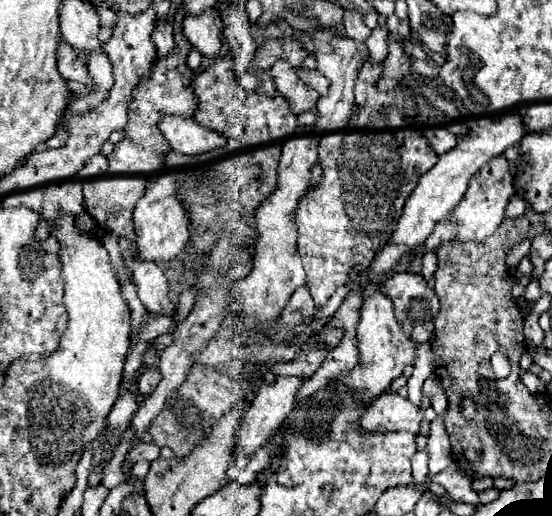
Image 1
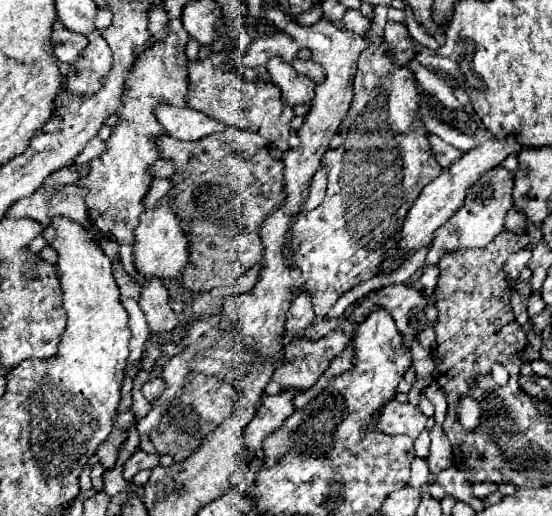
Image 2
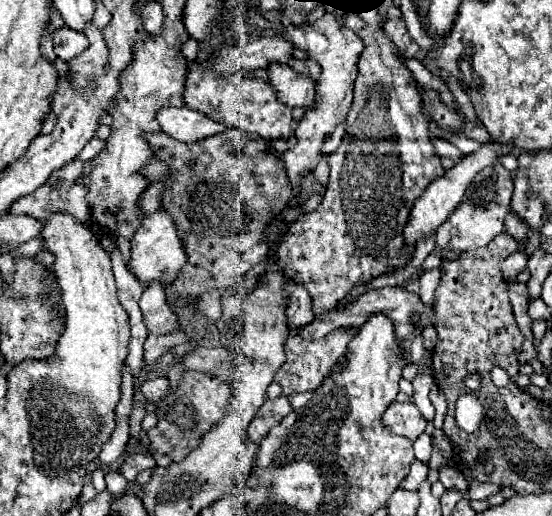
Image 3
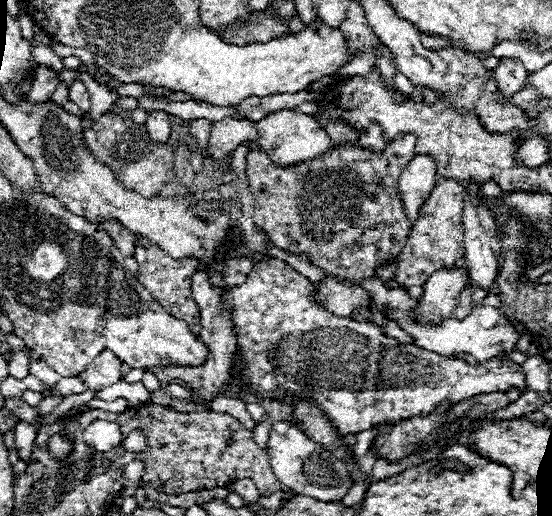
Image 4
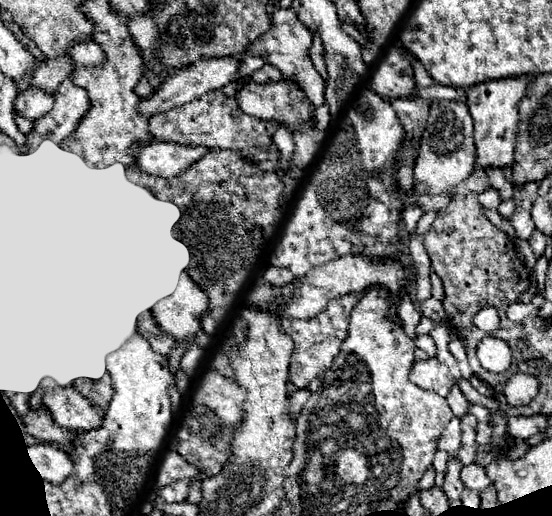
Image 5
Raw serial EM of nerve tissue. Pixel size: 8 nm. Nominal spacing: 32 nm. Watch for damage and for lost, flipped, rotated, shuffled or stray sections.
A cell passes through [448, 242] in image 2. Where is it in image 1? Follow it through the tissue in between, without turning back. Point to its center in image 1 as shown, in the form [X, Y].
[483, 209]

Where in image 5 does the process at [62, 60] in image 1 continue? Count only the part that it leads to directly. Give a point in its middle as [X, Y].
[35, 102]

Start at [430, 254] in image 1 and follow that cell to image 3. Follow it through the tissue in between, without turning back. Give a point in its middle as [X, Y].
[429, 281]

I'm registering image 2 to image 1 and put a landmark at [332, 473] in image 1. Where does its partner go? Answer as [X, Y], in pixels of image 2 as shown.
[333, 478]

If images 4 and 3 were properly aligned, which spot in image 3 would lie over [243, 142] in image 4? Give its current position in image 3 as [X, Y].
[164, 302]

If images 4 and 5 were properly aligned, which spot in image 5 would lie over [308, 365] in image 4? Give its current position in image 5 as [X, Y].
[347, 181]

